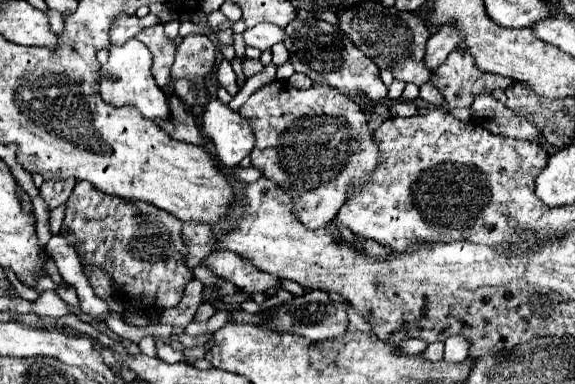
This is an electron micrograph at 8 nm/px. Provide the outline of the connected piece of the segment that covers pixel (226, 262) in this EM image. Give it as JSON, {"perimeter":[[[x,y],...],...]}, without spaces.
{"perimeter":[[[217,251],[207,257],[207,267],[215,271],[219,277],[229,279],[235,287],[255,293],[255,291],[267,291],[271,287],[279,287],[281,279],[277,275],[263,273],[261,269],[253,267],[249,259],[239,257],[233,251]]]}

